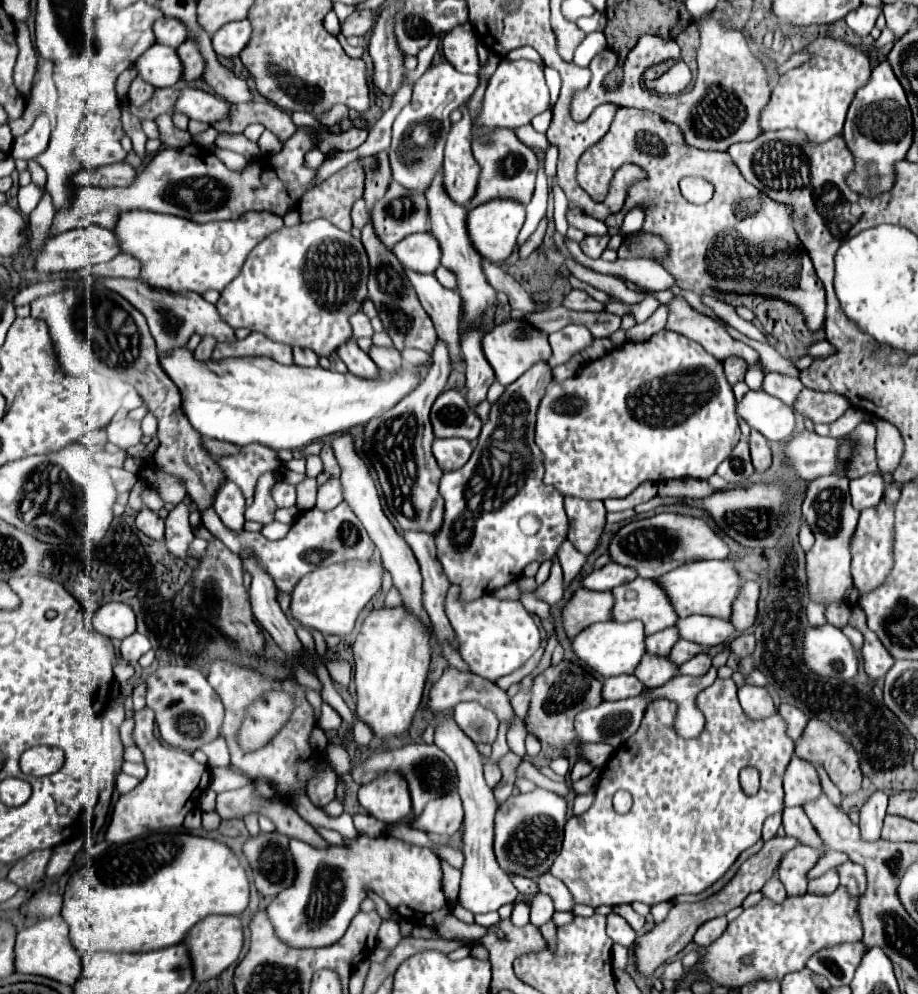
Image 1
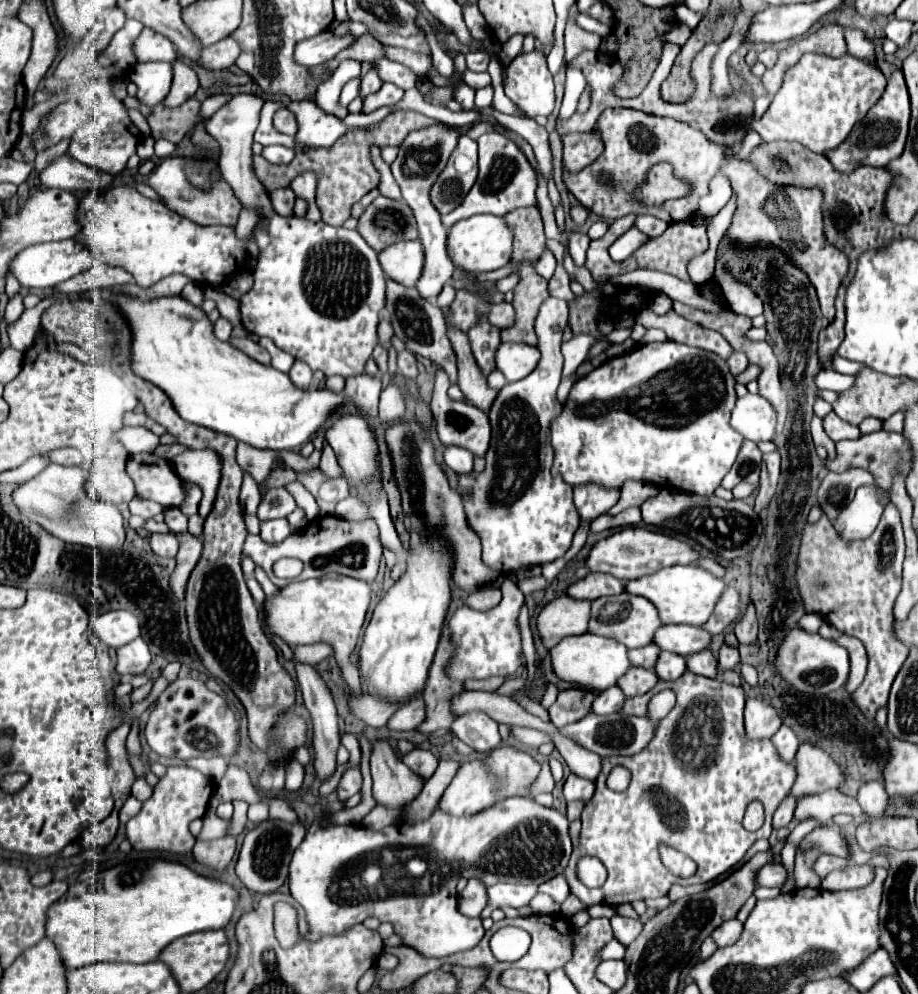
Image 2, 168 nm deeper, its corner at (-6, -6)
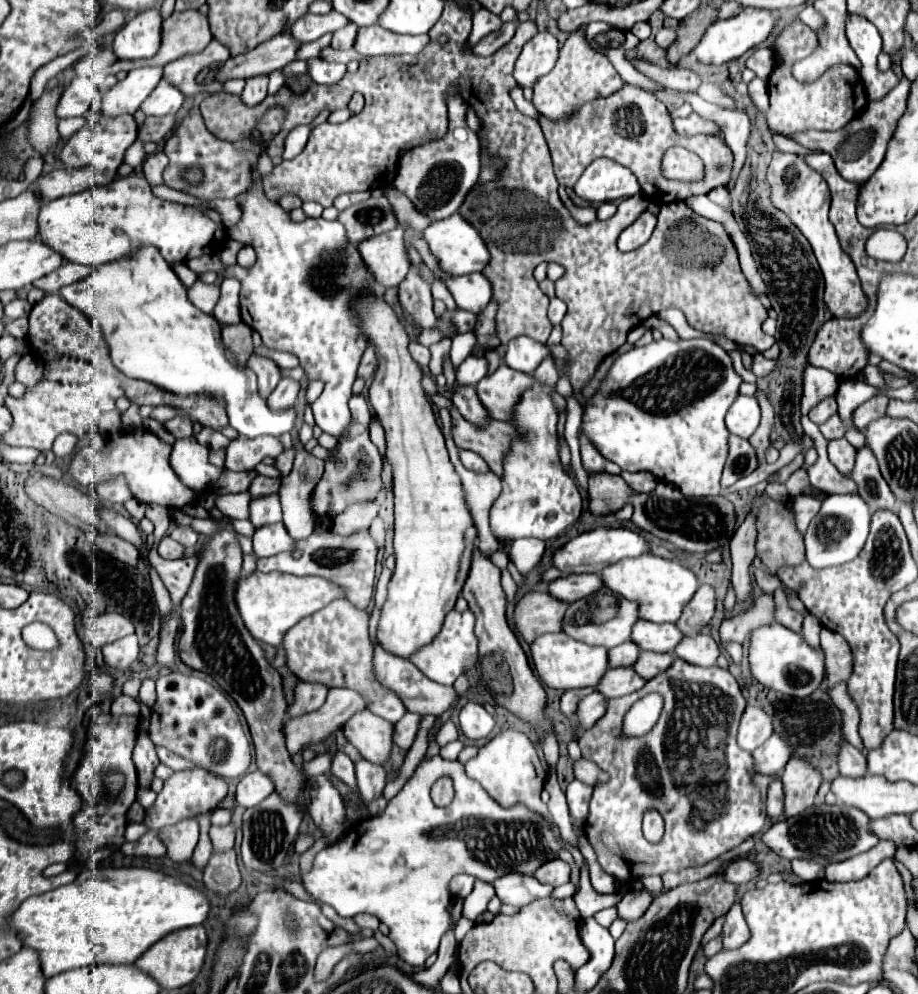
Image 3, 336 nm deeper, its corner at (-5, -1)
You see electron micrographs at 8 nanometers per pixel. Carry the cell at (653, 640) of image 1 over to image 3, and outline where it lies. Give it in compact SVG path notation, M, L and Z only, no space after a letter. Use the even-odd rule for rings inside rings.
M630 641L608 649L610 667L632 667L638 659L638 653L640 653L638 647L634 647L634 643L630 643Z

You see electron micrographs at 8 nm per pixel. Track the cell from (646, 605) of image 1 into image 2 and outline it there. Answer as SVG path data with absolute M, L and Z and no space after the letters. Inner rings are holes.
M623 592L617 596L603 596L603 598L593 600L589 632L601 634L601 636L611 636L611 638L627 644L627 648L643 648L643 646L651 644L655 632L661 626L663 626L663 622L659 618L657 608L643 596Z

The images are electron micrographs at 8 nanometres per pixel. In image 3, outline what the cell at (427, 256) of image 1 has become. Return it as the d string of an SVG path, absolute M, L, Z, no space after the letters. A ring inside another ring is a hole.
M402 227L364 239L358 245L358 251L366 269L380 287L398 287L410 269Z

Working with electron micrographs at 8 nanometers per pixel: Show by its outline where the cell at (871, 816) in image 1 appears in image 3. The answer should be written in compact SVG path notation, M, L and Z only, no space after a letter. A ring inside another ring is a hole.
M846 739L838 751L838 769L840 775L862 777L866 775L866 757L858 749L854 749Z

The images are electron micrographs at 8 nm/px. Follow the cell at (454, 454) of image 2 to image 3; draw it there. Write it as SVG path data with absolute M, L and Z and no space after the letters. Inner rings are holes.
M460 451L460 461L470 471L476 471L476 473L486 473L488 471L486 461L482 461L474 451Z

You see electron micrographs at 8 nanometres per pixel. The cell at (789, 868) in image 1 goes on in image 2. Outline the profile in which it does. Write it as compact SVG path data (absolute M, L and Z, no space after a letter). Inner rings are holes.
M771 862L767 866L763 866L759 870L759 876L757 876L757 886L769 886L769 888L781 888L785 882L787 882L789 874L785 870L785 866L781 862Z

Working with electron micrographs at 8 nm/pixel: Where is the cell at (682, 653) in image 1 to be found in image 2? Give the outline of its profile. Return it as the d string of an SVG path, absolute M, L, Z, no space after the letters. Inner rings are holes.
M661 652L659 656L659 664L655 668L657 676L661 680L675 680L679 678L683 672L687 670L687 660L685 656L679 656L675 652Z

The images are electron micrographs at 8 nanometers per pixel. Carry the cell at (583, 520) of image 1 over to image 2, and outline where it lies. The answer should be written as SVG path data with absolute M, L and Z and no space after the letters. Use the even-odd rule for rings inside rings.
M587 484L587 488L575 488L575 508L579 512L581 522L593 522L601 514L619 500L619 492L595 488L595 484Z

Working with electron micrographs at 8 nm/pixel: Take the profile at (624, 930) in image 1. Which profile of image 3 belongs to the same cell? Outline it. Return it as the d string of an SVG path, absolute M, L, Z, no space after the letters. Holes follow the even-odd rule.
M646 887L642 889L632 889L624 895L624 899L618 903L618 917L626 921L634 921L644 915L644 911L650 907L654 899L654 893L650 893Z

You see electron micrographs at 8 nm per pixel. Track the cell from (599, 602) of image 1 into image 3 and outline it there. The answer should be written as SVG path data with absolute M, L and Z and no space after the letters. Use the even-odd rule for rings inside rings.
M530 591L514 605L514 625L518 633L532 643L538 635L556 633L568 603L554 599L546 591Z

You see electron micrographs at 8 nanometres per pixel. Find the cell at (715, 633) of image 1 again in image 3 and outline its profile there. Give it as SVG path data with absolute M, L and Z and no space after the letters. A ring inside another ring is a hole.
M636 621L632 627L630 641L636 643L644 651L654 651L654 653L672 653L678 641L684 635L678 631L674 623L650 623L650 621Z

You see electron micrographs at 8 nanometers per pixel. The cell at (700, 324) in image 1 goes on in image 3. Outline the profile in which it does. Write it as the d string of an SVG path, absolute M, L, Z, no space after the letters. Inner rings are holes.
M754 355L754 375L756 377L764 377L768 373L772 373L776 369L776 359L766 359L764 355Z

